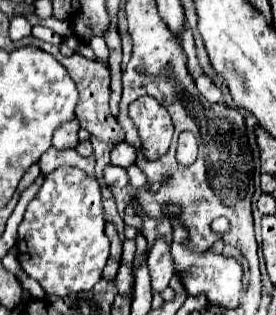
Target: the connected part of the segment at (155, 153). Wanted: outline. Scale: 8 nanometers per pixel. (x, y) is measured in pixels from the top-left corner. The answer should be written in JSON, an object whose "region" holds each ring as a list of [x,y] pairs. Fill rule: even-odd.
{"region":[[[140,97],[130,103],[130,119],[140,131],[142,153],[146,159],[160,159],[172,141],[172,119],[154,97]]]}

